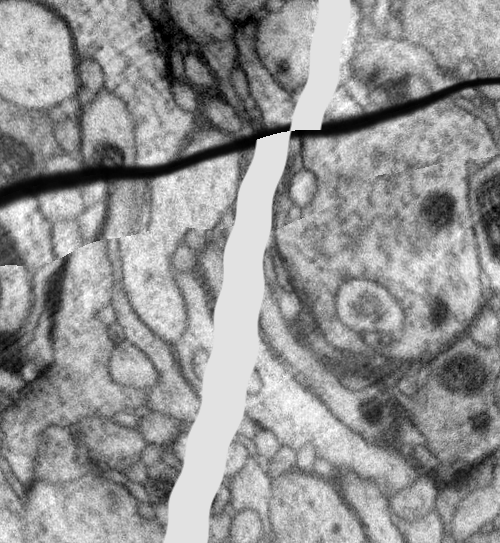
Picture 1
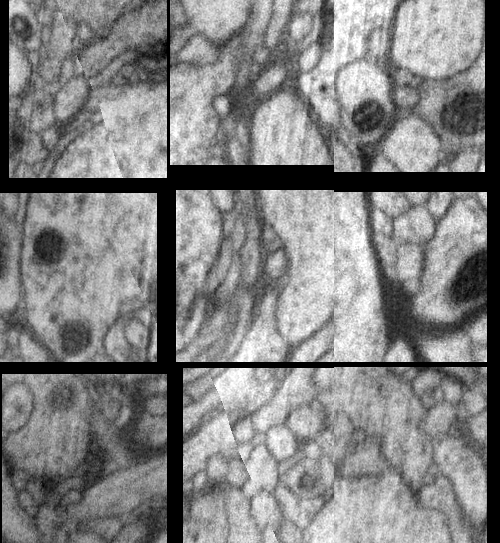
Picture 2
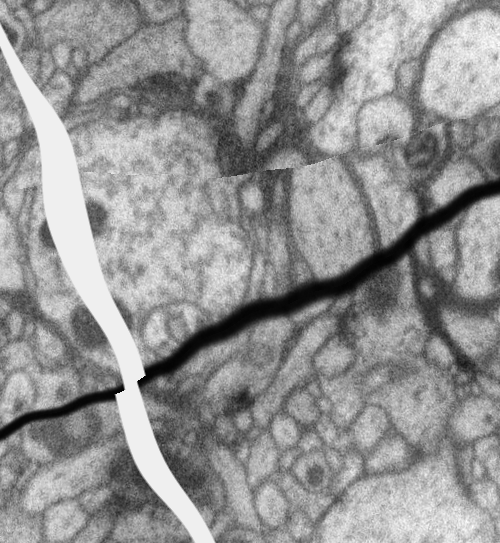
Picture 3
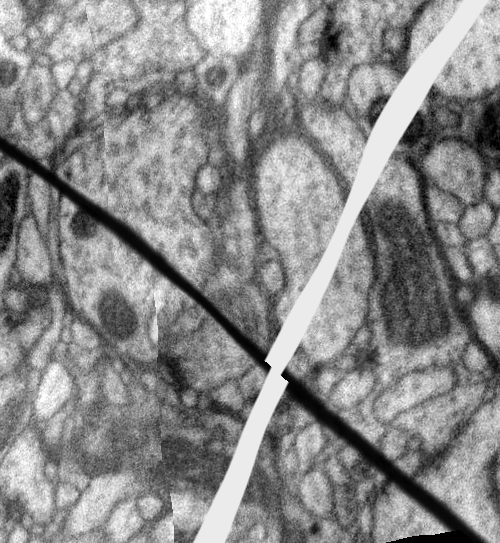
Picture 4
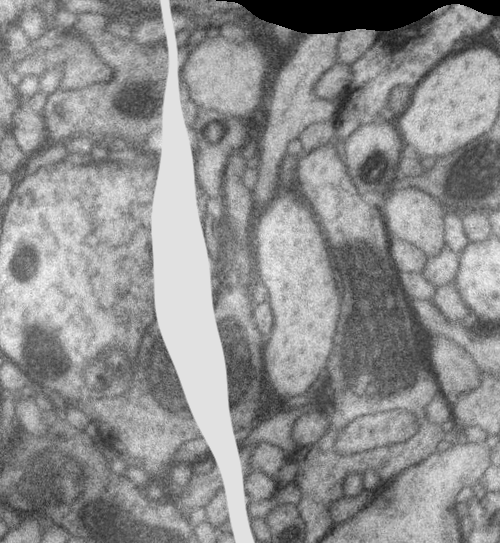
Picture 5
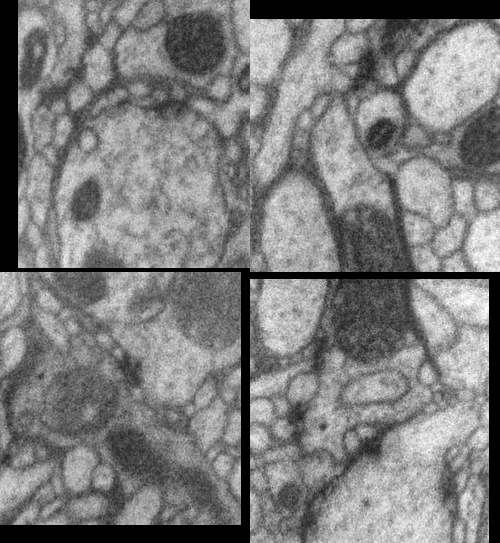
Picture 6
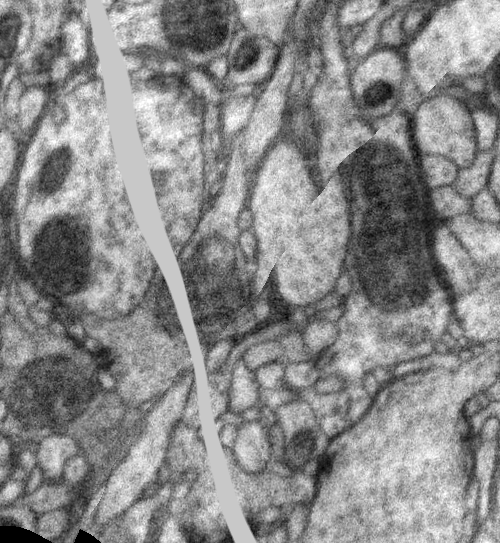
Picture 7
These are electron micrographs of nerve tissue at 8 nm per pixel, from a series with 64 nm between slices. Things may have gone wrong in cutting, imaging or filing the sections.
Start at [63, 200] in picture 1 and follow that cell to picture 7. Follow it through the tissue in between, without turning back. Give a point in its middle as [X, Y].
[470, 182]

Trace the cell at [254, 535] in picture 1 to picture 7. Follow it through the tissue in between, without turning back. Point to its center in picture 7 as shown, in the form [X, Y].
[253, 450]

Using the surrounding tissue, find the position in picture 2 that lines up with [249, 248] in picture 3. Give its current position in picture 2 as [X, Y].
[217, 221]

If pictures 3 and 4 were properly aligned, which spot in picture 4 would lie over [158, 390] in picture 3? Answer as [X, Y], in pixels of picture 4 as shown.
[179, 396]

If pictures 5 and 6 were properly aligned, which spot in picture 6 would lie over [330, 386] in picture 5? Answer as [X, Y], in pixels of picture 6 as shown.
[324, 346]

